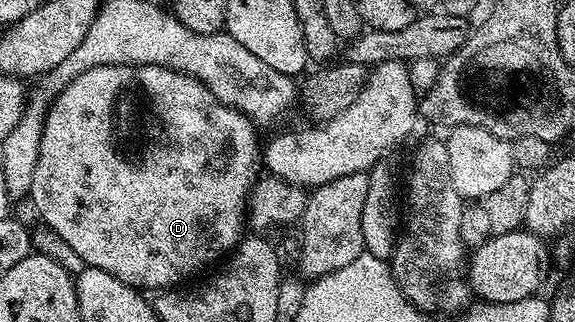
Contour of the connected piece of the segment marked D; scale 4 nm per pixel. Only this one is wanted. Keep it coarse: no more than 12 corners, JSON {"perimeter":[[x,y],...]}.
{"perimeter":[[152,63],[54,98],[29,202],[144,293],[244,238],[250,115]]}

